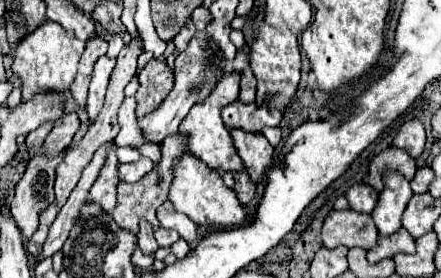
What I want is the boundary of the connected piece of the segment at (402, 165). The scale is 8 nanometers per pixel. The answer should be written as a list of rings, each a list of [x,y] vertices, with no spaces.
[[[391,147],[391,149],[381,151],[369,163],[369,185],[375,187],[377,191],[383,189],[383,173],[387,169],[399,171],[403,177],[407,177],[411,181],[413,179],[413,173],[417,171],[417,165],[415,165],[415,159],[413,157],[409,157],[405,151],[401,151],[397,147]]]

